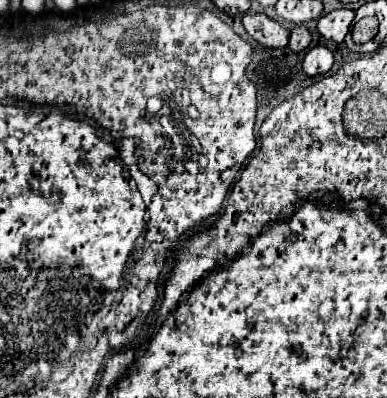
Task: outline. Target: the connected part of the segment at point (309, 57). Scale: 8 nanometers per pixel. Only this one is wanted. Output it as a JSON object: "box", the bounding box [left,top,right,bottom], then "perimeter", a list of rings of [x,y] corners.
{"box":[302,46,334,76],"perimeter":[[[314,46],[306,52],[306,58],[302,62],[302,70],[308,76],[326,74],[334,64],[334,56],[326,46]]]}

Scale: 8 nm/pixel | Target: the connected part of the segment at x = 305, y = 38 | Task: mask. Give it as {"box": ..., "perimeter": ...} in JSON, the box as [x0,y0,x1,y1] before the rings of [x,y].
{"box":[288,26,312,52],"perimeter":[[[294,26],[290,30],[290,44],[288,44],[290,50],[294,50],[294,52],[306,50],[310,46],[310,42],[312,42],[312,36],[306,26]]]}

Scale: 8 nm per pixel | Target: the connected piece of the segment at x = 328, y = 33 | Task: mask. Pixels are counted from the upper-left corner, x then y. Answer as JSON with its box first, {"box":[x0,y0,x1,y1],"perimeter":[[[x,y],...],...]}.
{"box":[318,8,354,44],"perimeter":[[[344,8],[344,10],[334,10],[330,14],[324,14],[320,20],[318,20],[318,30],[320,34],[326,38],[326,40],[332,40],[332,42],[338,42],[342,44],[344,42],[344,36],[348,34],[350,30],[350,24],[354,20],[354,12]]]}

